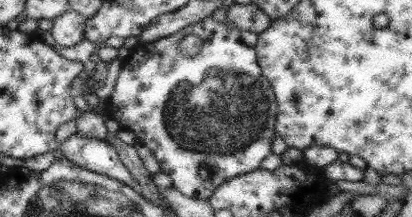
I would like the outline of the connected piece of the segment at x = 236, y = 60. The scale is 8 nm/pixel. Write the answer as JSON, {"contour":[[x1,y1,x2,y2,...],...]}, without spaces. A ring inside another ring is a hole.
{"contour":[[206,16,192,23,192,25,187,25,183,27,183,29,179,29,176,33,169,35,167,38,160,38,154,40,152,43,133,47,129,51,128,56,122,61,124,66,117,75,113,92,104,102,106,115,114,119,120,128,127,128,132,131,135,141,140,145,144,145,144,147,148,147,152,152,152,155,154,155,159,163,160,172,171,179,172,188,192,199,207,200,210,194,224,182,225,179,254,171,254,169,259,167,260,162,271,152,270,144,276,136,275,117,277,114,277,107,272,88,268,80,261,74,261,69,256,61,255,43,257,40,257,33,240,28,229,29,224,26,223,22,224,19,219,16],[191,33,197,35,202,40,202,47,195,55,182,55,177,47,178,40,182,39,182,36,190,35]]}

